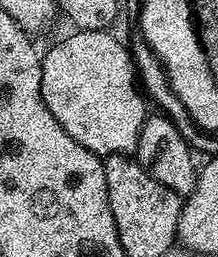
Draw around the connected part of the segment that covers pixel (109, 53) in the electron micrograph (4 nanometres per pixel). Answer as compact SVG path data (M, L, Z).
M108 31L71 32L65 39L60 39L47 52L43 52L42 65L42 97L46 101L46 109L54 113L58 125L78 141L86 149L90 149L101 157L109 155L128 155L135 152L136 142L146 118L144 111L145 96L134 78L134 64L127 46L123 47Z

